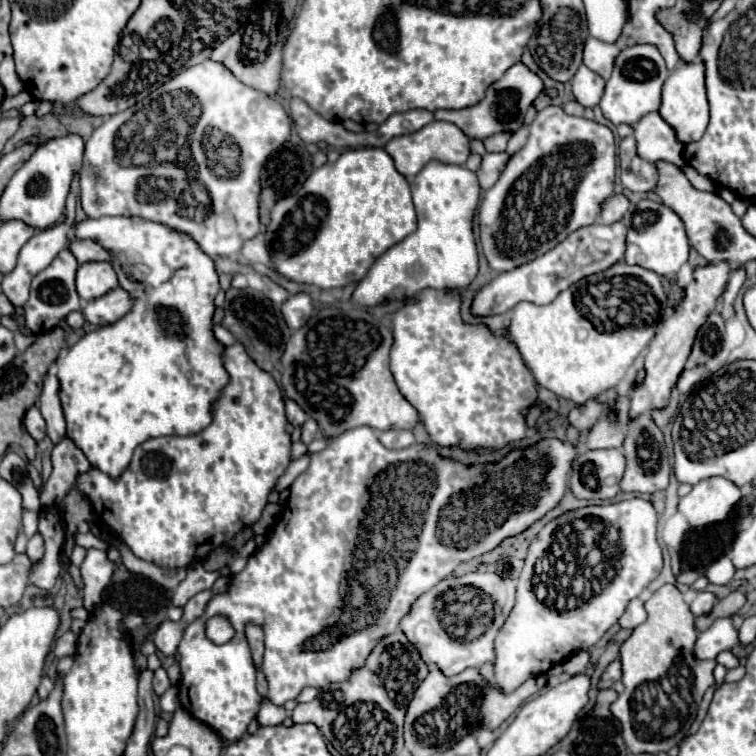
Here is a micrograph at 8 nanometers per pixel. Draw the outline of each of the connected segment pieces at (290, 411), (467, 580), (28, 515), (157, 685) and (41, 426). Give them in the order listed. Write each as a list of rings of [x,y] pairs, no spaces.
[[[287,400],[287,402],[285,402],[285,412],[287,412],[287,420],[289,420],[293,426],[301,426],[301,424],[307,420],[305,412],[301,412],[301,408],[299,408],[293,400]]]
[[[469,572],[465,576],[449,576],[421,594],[411,612],[399,622],[401,632],[415,646],[427,666],[437,666],[445,676],[455,676],[465,668],[479,668],[495,658],[495,638],[515,606],[515,582],[495,572]]]
[[[25,510],[23,512],[23,532],[25,534],[35,534],[39,524],[39,510]]]
[[[157,668],[157,670],[155,670],[155,678],[153,678],[153,690],[155,690],[155,694],[161,696],[169,686],[171,686],[171,682],[169,682],[169,678],[167,678],[165,668]]]
[[[31,406],[29,412],[25,414],[25,428],[37,442],[45,438],[45,420],[43,420],[37,406]]]

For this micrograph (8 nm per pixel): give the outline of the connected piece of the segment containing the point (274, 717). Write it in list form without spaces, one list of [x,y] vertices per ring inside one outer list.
[[[263,698],[261,708],[259,708],[259,714],[257,714],[259,724],[263,724],[263,726],[277,726],[277,724],[281,724],[285,718],[287,718],[285,708],[275,706],[273,702],[269,702],[267,698]]]

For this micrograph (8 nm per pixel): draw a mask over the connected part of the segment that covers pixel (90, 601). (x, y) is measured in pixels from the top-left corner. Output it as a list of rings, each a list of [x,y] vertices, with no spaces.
[[[87,550],[87,556],[81,564],[81,576],[83,576],[83,606],[89,613],[102,602],[102,593],[109,584],[113,574],[113,564],[107,558],[107,552],[103,550]]]

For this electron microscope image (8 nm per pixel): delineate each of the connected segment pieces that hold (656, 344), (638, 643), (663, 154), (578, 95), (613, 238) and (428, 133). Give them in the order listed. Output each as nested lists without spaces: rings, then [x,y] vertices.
[[[713,262],[705,268],[697,268],[695,270],[695,280],[685,288],[685,300],[681,302],[681,308],[669,312],[657,326],[657,334],[649,344],[649,352],[645,358],[645,370],[647,370],[647,378],[643,380],[641,386],[637,388],[629,388],[627,392],[627,402],[629,402],[629,414],[637,416],[641,412],[647,412],[651,408],[663,408],[669,400],[671,388],[675,386],[679,374],[683,372],[685,360],[691,352],[695,334],[699,330],[699,326],[705,322],[707,314],[713,312],[717,298],[721,296],[725,282],[729,278],[729,264],[725,262]]]
[[[665,584],[653,592],[645,602],[645,610],[647,620],[621,644],[625,690],[611,704],[613,716],[621,722],[623,740],[633,754],[667,752],[689,732],[703,694],[713,684],[715,668],[715,660],[695,660],[693,656],[695,618],[677,586]]]
[[[657,112],[645,114],[633,126],[633,134],[637,140],[637,154],[643,160],[647,162],[667,160],[679,168],[685,164],[685,160],[681,160],[683,146],[677,144],[673,128],[669,128],[669,124],[665,124],[665,120],[661,120]]]
[[[579,66],[577,74],[571,80],[573,86],[573,96],[579,104],[583,106],[597,106],[601,96],[603,96],[603,88],[605,88],[605,80],[601,76],[597,76],[593,70]]]
[[[621,222],[611,226],[591,224],[579,228],[577,232],[571,232],[561,244],[557,244],[557,248],[549,250],[545,256],[539,256],[537,260],[531,260],[529,264],[523,264],[513,272],[503,272],[495,276],[489,284],[485,284],[475,292],[469,310],[473,316],[497,316],[505,314],[519,302],[549,304],[567,286],[579,282],[585,276],[603,272],[617,262],[623,262],[623,256],[625,256],[625,224]]]
[[[433,122],[433,124],[427,124],[421,132],[415,132],[409,136],[399,136],[389,142],[389,156],[393,158],[395,168],[403,176],[417,174],[431,160],[437,160],[443,164],[465,164],[469,154],[471,154],[469,138],[451,122]]]

